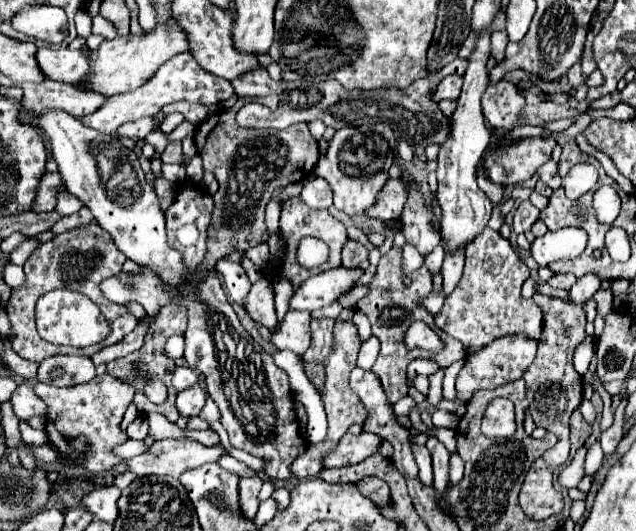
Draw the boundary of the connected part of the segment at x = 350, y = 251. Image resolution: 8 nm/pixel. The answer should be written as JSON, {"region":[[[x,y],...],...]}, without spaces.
{"region":[[[347,240],[347,244],[343,246],[343,266],[361,266],[365,260],[367,260],[367,248],[363,248],[359,242],[353,242],[353,240]]]}

